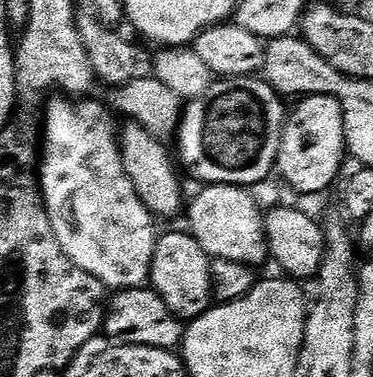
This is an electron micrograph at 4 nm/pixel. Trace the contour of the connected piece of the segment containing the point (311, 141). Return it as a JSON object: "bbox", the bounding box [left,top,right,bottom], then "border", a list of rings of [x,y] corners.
{"bbox":[276,95,348,197],"border":[[[307,95],[299,103],[302,104],[295,111],[293,108],[289,112],[286,128],[282,131],[276,171],[282,181],[292,185],[302,197],[308,197],[328,190],[337,181],[338,174],[342,171],[342,162],[348,159],[348,148],[344,133],[342,102],[339,99],[333,99],[330,95]]]}

